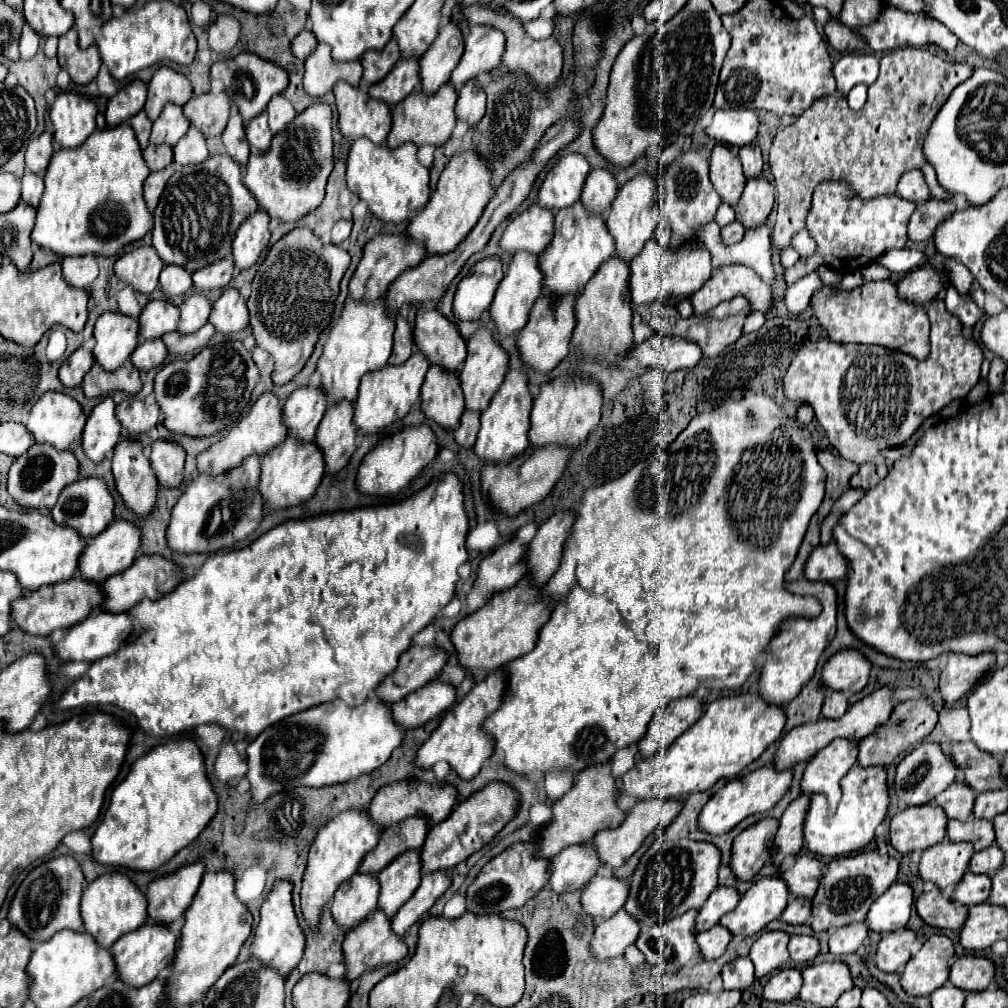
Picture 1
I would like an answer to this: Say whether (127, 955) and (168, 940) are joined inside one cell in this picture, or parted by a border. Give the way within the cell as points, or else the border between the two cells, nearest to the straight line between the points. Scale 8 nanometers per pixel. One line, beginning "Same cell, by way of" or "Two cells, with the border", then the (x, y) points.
Same cell, by way of (149, 929)

